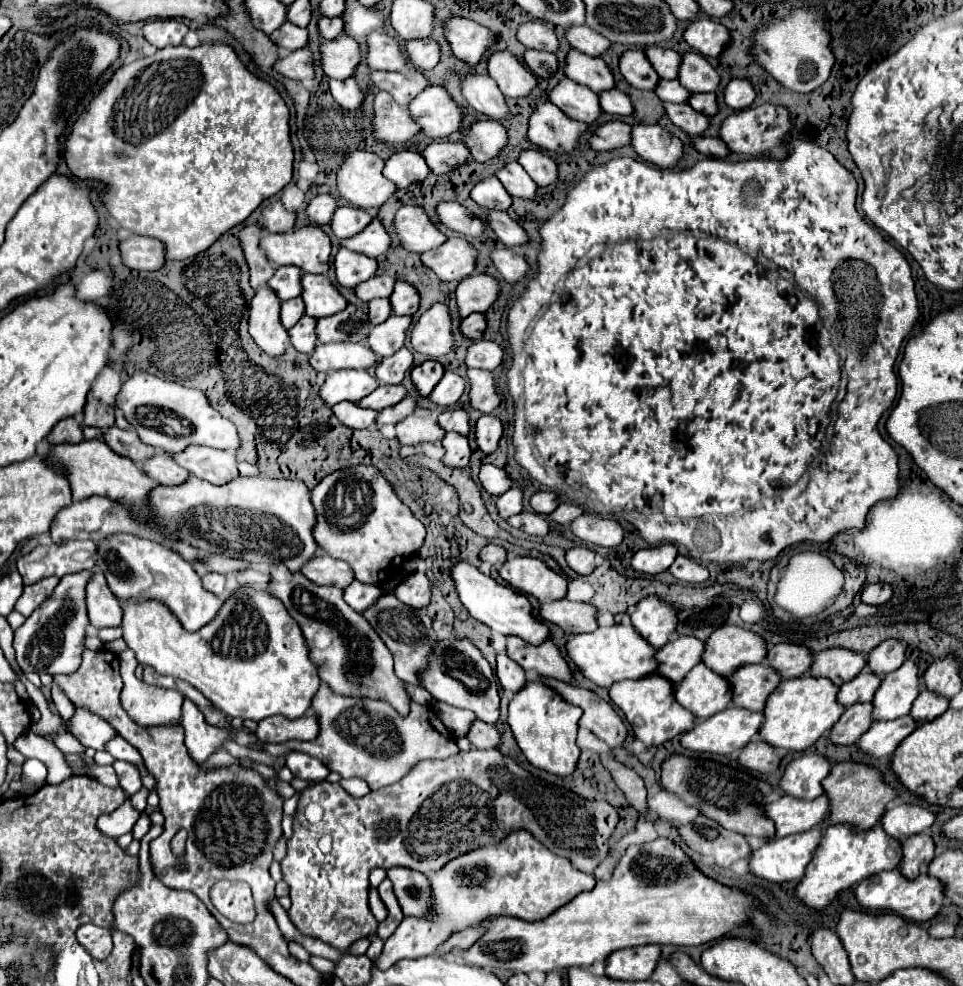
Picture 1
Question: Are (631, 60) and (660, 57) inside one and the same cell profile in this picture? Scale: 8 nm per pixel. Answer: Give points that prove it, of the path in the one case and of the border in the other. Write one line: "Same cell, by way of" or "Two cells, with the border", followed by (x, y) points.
Two cells, with the border (643, 50), (643, 54), (645, 54), (646, 59), (649, 60), (649, 62), (651, 63), (653, 70), (657, 72), (657, 74), (660, 76), (660, 79)

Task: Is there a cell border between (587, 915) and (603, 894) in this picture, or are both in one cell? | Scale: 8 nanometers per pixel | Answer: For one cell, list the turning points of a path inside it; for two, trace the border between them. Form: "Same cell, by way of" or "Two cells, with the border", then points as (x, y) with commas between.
Same cell, by way of (592, 903)

